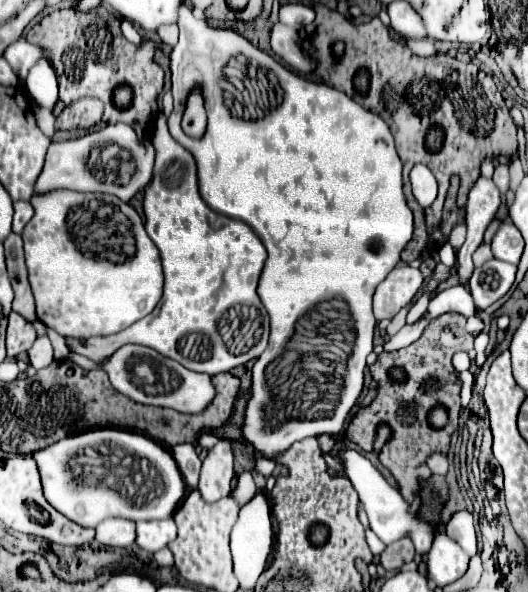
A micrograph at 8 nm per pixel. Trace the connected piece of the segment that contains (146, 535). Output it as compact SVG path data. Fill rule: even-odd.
M173 518L137 522L137 544L147 552L157 552L173 542L177 536L177 526Z

